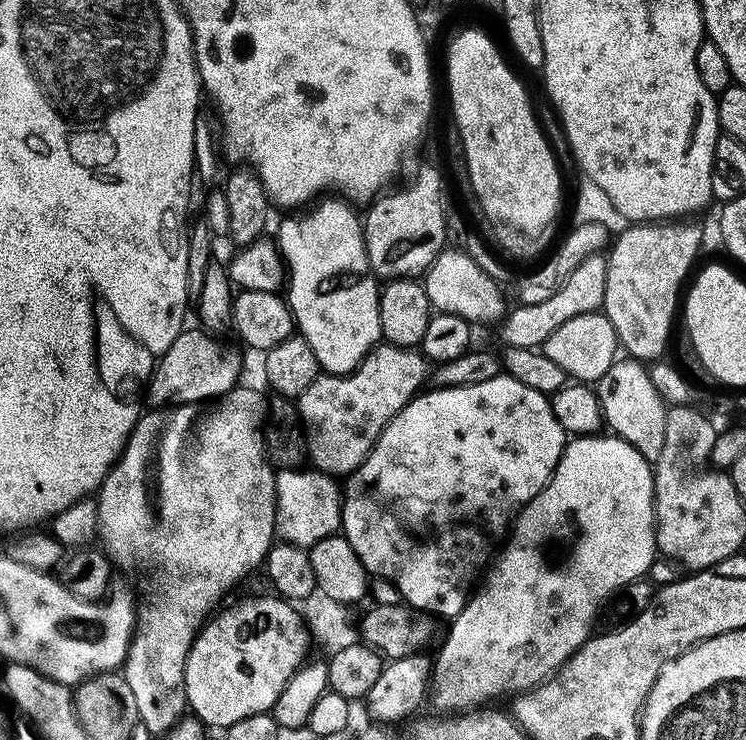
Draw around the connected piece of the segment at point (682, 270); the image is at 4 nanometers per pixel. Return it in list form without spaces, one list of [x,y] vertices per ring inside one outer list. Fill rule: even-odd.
[[[649,222],[639,226],[628,226],[628,229],[620,236],[620,241],[613,243],[610,248],[610,253],[607,257],[608,262],[608,277],[606,278],[606,294],[604,295],[604,306],[602,309],[603,315],[607,316],[608,321],[614,326],[616,338],[621,349],[624,348],[629,357],[633,360],[641,362],[660,362],[665,359],[664,356],[668,352],[668,343],[672,340],[672,323],[678,320],[678,309],[682,304],[682,293],[685,291],[686,283],[684,279],[688,276],[688,271],[692,268],[692,263],[696,260],[696,255],[700,252],[700,232],[692,225],[692,222]]]

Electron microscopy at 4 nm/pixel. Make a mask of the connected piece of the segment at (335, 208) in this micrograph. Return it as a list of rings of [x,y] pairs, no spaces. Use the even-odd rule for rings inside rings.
[[[325,199],[317,203],[316,212],[288,220],[280,228],[280,252],[288,263],[292,285],[286,288],[286,301],[292,310],[295,327],[304,341],[312,347],[321,369],[329,376],[349,376],[360,367],[360,363],[373,352],[382,340],[380,321],[380,293],[377,281],[356,280],[353,284],[339,284],[343,276],[369,275],[368,251],[364,241],[364,225],[361,217],[351,208],[351,203]]]

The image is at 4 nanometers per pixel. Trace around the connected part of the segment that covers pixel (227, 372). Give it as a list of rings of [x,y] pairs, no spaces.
[[[185,330],[170,346],[170,350],[159,357],[152,385],[148,388],[148,400],[156,410],[167,410],[173,406],[200,406],[205,402],[235,392],[240,380],[240,356],[232,348],[211,340],[204,330]]]

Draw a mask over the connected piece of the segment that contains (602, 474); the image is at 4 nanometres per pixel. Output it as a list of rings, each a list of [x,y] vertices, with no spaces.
[[[597,434],[576,438],[565,447],[564,456],[560,459],[560,465],[557,466],[556,475],[552,477],[552,481],[540,493],[540,497],[533,500],[515,521],[514,531],[507,541],[507,544],[509,543],[508,549],[505,550],[500,565],[496,569],[493,567],[487,573],[486,579],[483,581],[483,584],[485,583],[484,589],[482,589],[482,584],[479,591],[465,603],[459,616],[451,621],[452,629],[448,632],[448,641],[445,642],[440,657],[437,658],[436,656],[434,660],[434,694],[436,690],[436,704],[444,711],[441,713],[464,714],[469,710],[480,710],[491,705],[488,704],[491,700],[500,700],[503,696],[513,695],[512,697],[515,697],[517,694],[532,694],[537,691],[535,688],[542,687],[544,683],[545,687],[567,665],[568,661],[589,640],[593,639],[594,633],[597,631],[597,629],[595,630],[596,619],[599,618],[604,603],[615,592],[620,592],[623,588],[630,587],[635,580],[642,579],[651,570],[652,563],[655,562],[656,558],[658,559],[656,547],[656,529],[658,527],[656,518],[656,478],[653,465],[645,453],[639,452],[637,448],[630,446],[619,436],[615,434],[604,435]]]

